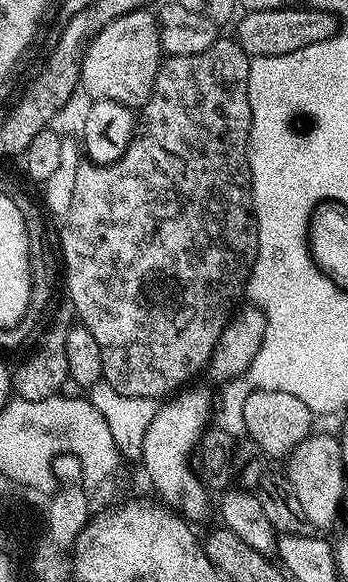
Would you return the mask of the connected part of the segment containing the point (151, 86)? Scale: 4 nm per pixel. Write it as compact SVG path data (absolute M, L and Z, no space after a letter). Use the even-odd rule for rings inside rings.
M112 20L86 50L80 86L91 94L91 99L107 98L131 108L142 108L156 89L158 69L163 61L164 51L157 25L144 32L133 24L124 24L123 20Z

